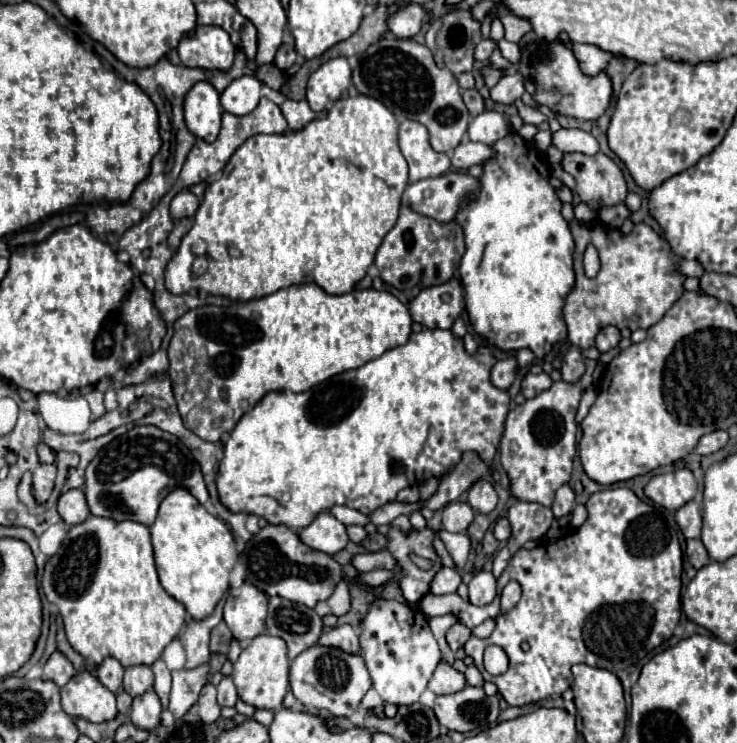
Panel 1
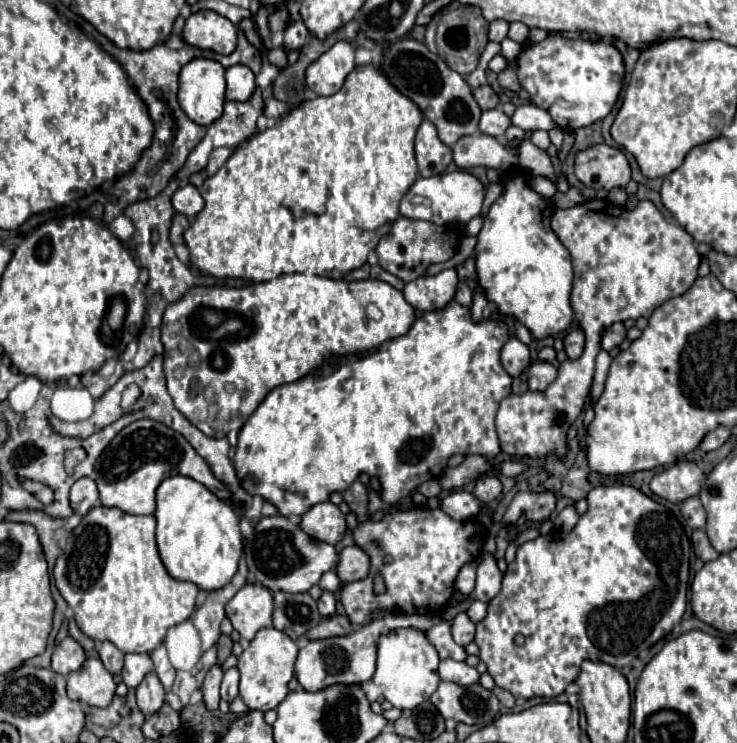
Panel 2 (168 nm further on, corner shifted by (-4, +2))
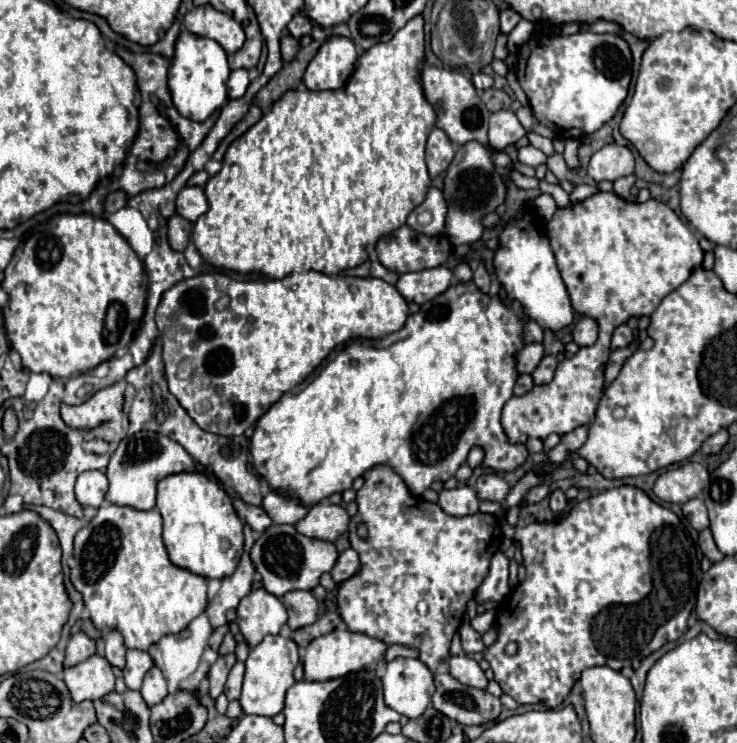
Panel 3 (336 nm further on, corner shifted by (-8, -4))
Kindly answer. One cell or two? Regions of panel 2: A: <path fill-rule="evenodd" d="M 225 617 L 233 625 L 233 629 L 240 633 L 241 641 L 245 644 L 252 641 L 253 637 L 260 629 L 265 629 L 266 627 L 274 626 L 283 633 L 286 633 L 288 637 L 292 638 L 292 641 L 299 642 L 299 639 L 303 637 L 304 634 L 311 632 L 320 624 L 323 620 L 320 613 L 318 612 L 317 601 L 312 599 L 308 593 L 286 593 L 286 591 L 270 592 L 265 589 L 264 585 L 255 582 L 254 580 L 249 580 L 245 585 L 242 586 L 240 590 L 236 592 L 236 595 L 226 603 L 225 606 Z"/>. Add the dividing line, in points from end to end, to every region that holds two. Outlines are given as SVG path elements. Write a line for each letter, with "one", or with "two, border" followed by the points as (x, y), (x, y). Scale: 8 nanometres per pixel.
A: two, border (273, 592), (271, 615), (273, 625)

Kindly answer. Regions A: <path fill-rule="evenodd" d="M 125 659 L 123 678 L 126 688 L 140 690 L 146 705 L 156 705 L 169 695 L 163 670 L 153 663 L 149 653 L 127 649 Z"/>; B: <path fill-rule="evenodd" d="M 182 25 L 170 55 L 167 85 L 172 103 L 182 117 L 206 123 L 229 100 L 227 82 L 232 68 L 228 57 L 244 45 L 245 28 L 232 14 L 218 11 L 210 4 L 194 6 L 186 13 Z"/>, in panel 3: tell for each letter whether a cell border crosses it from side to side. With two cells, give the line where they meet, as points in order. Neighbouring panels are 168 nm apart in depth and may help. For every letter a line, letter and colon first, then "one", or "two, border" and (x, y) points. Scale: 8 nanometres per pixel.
A: two, border (155, 664), (145, 673), (140, 689)
B: two, border (183, 28), (185, 27), (196, 34), (213, 38), (229, 54)

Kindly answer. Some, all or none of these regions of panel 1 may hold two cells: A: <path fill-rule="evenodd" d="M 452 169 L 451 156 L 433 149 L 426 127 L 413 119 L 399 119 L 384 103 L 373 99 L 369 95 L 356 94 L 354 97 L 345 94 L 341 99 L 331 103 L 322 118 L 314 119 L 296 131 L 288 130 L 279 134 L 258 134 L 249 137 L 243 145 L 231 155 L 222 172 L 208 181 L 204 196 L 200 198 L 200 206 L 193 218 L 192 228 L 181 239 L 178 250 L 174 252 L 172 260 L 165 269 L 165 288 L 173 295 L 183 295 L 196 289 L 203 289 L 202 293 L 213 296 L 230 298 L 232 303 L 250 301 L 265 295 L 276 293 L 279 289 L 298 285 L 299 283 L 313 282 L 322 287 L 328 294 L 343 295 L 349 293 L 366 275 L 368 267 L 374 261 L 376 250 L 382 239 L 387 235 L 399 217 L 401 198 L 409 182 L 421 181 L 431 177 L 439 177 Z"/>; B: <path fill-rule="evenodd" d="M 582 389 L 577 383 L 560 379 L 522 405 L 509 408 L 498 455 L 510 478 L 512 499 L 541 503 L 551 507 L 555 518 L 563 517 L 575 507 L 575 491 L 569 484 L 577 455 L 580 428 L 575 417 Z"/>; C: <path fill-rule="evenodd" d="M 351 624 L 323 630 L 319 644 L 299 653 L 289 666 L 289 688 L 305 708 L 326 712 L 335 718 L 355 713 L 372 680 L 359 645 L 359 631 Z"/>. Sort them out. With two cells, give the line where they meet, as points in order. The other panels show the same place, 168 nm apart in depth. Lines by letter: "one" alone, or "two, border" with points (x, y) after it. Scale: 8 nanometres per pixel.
A: two, border (400, 119), (398, 122), (397, 140), (401, 154), (407, 163), (409, 181)
B: two, border (568, 484), (562, 484), (553, 493), (551, 506)
C: two, border (318, 644), (335, 646), (347, 652), (360, 654)

